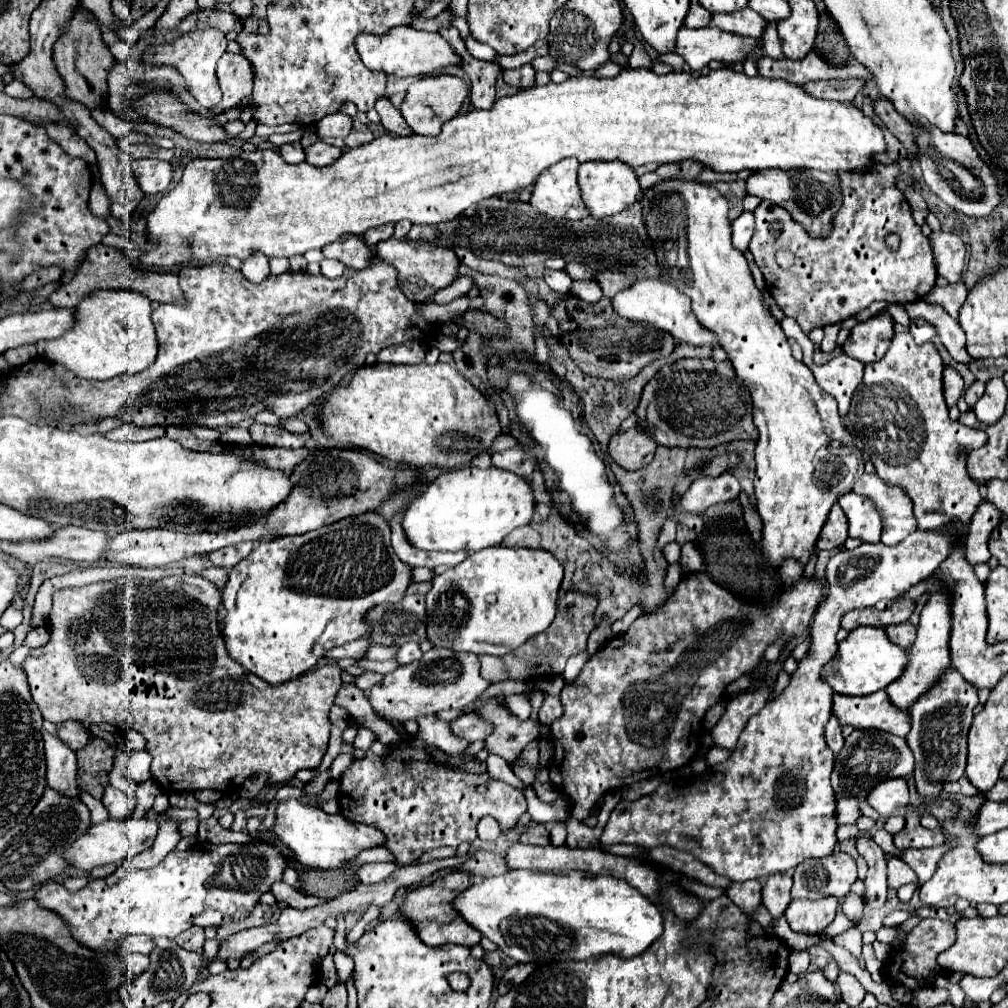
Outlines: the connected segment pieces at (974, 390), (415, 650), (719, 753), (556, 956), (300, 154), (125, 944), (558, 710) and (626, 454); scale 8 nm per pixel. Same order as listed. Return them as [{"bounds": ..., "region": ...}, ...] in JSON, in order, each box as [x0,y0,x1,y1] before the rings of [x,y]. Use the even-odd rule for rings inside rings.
[{"bounds":[965,382,985,406],"region":[[[973,382],[967,390],[965,390],[965,402],[969,404],[969,406],[973,406],[979,398],[981,398],[981,394],[983,394],[983,390],[985,390],[985,384],[983,382]]]},{"bounds":[397,642,423,664],"region":[[[407,642],[405,646],[399,648],[399,654],[397,654],[397,660],[399,664],[409,664],[409,662],[415,662],[417,658],[421,658],[423,652],[419,648],[417,642]]]},{"bounds":[707,746,729,766],"region":[[[713,746],[711,750],[709,750],[709,754],[707,754],[707,766],[717,766],[717,764],[721,764],[721,762],[725,762],[725,758],[729,758],[729,750],[723,750],[723,748],[717,748],[717,746]]]},{"bounds":[453,870,663,964],"region":[[[511,870],[509,874],[501,874],[497,878],[485,878],[483,882],[473,884],[469,890],[461,892],[459,898],[453,904],[461,916],[473,926],[477,928],[483,936],[487,936],[491,942],[495,942],[509,958],[517,960],[517,962],[533,962],[533,964],[547,964],[547,962],[583,962],[589,958],[597,958],[597,956],[605,956],[605,954],[613,954],[619,958],[633,958],[637,954],[643,954],[649,944],[653,944],[661,934],[663,934],[663,914],[659,910],[659,906],[655,906],[653,902],[649,902],[649,898],[645,898],[639,890],[635,890],[633,886],[629,886],[629,882],[623,882],[621,878],[611,878],[607,874],[599,876],[599,874],[589,874],[589,872],[577,872],[577,870],[567,870],[567,872],[533,872],[533,870]]]},{"bounds":[281,144,305,164],"region":[[[285,144],[285,146],[281,146],[281,156],[289,164],[305,162],[305,150],[301,148],[301,144]]]},{"bounds":[121,936,153,954],"region":[[[127,936],[121,942],[121,950],[149,954],[149,950],[153,950],[153,942],[151,942],[149,936]]]},{"bounds":[539,696,563,726],"region":[[[545,696],[543,700],[543,706],[539,710],[539,720],[541,724],[545,726],[551,726],[555,720],[559,720],[563,714],[563,708],[561,708],[561,702],[557,696]]]},{"bounds":[609,428,657,470],"region":[[[629,428],[625,430],[623,434],[615,434],[611,436],[611,442],[609,442],[609,456],[625,470],[639,470],[643,466],[647,466],[651,460],[653,460],[653,454],[655,454],[655,448],[657,448],[657,442],[655,438],[645,430],[645,428]]]}]

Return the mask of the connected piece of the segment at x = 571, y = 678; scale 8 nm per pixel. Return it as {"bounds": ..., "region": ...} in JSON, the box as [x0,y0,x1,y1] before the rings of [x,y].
{"bounds":[561,652,589,684],"region":[[[583,652],[581,656],[577,654],[575,658],[569,658],[569,662],[567,662],[567,666],[565,666],[563,674],[561,674],[563,682],[565,682],[565,684],[573,684],[573,682],[577,680],[577,676],[579,676],[579,672],[581,672],[581,668],[583,668],[583,664],[585,664],[587,660],[589,660],[589,654],[587,654],[587,652]]]}

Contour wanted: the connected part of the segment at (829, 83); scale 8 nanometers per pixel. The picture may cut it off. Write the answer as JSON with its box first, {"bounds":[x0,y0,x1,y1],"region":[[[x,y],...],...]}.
{"bounds":[803,78,865,102],"region":[[[847,78],[847,80],[817,80],[807,82],[803,88],[823,100],[835,100],[835,102],[853,102],[853,98],[863,90],[865,80],[863,78]]]}

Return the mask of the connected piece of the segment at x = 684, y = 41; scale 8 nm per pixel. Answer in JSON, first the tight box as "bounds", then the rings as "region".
{"bounds":[677,26,763,70],"region":[[[683,26],[677,34],[677,54],[681,54],[693,70],[701,70],[711,60],[745,62],[757,48],[763,48],[759,38],[725,32],[717,26],[699,30]]]}

